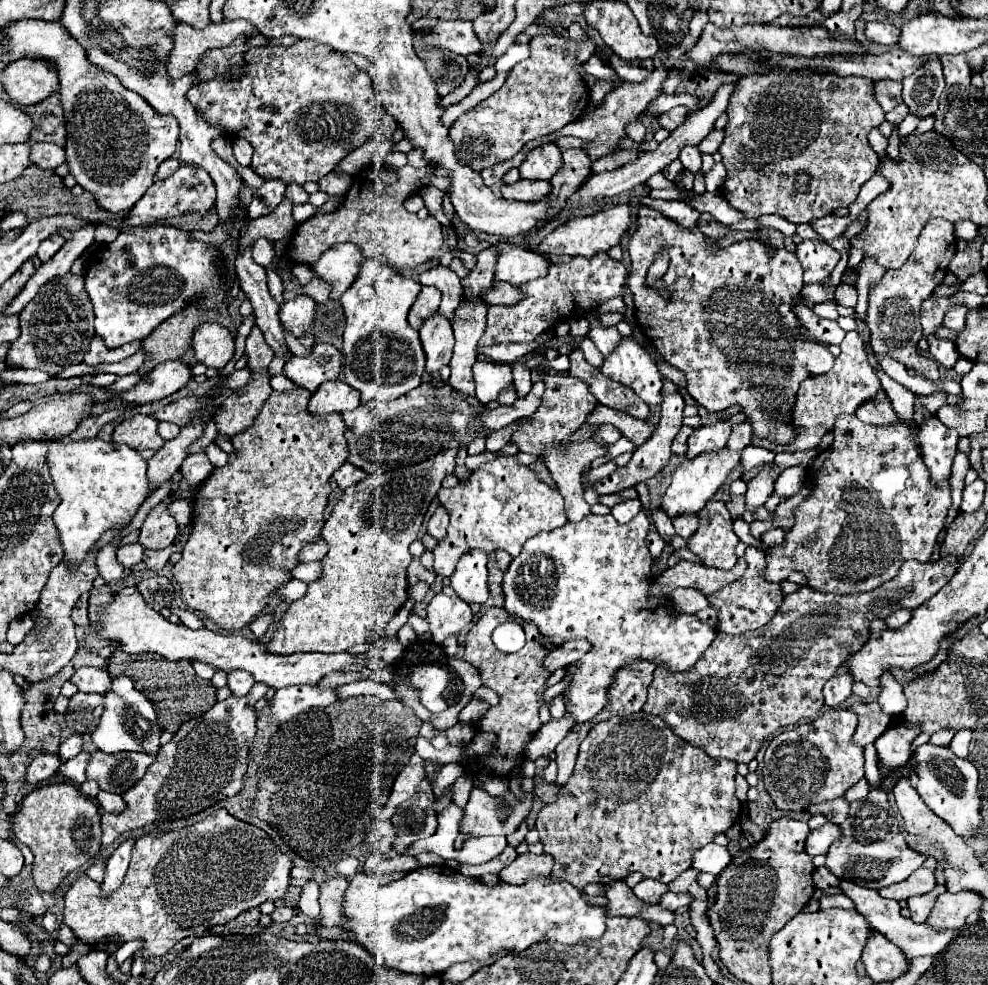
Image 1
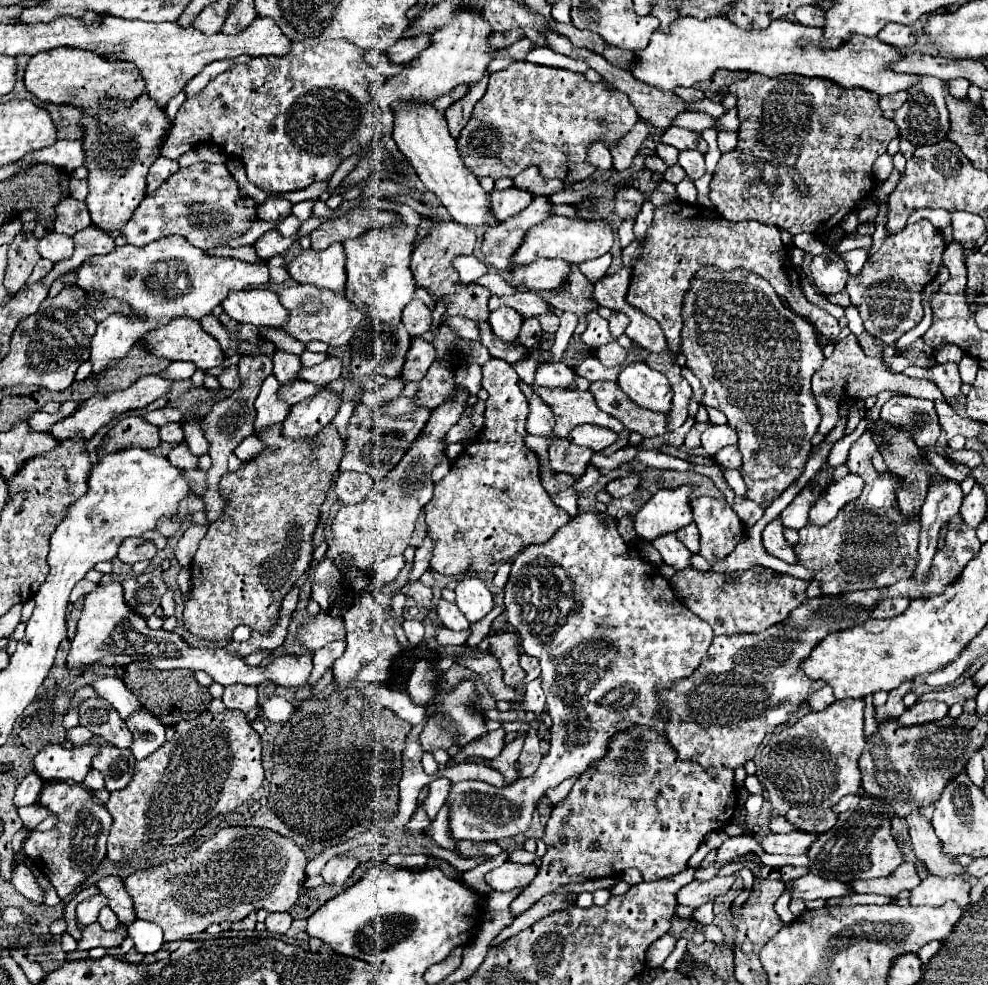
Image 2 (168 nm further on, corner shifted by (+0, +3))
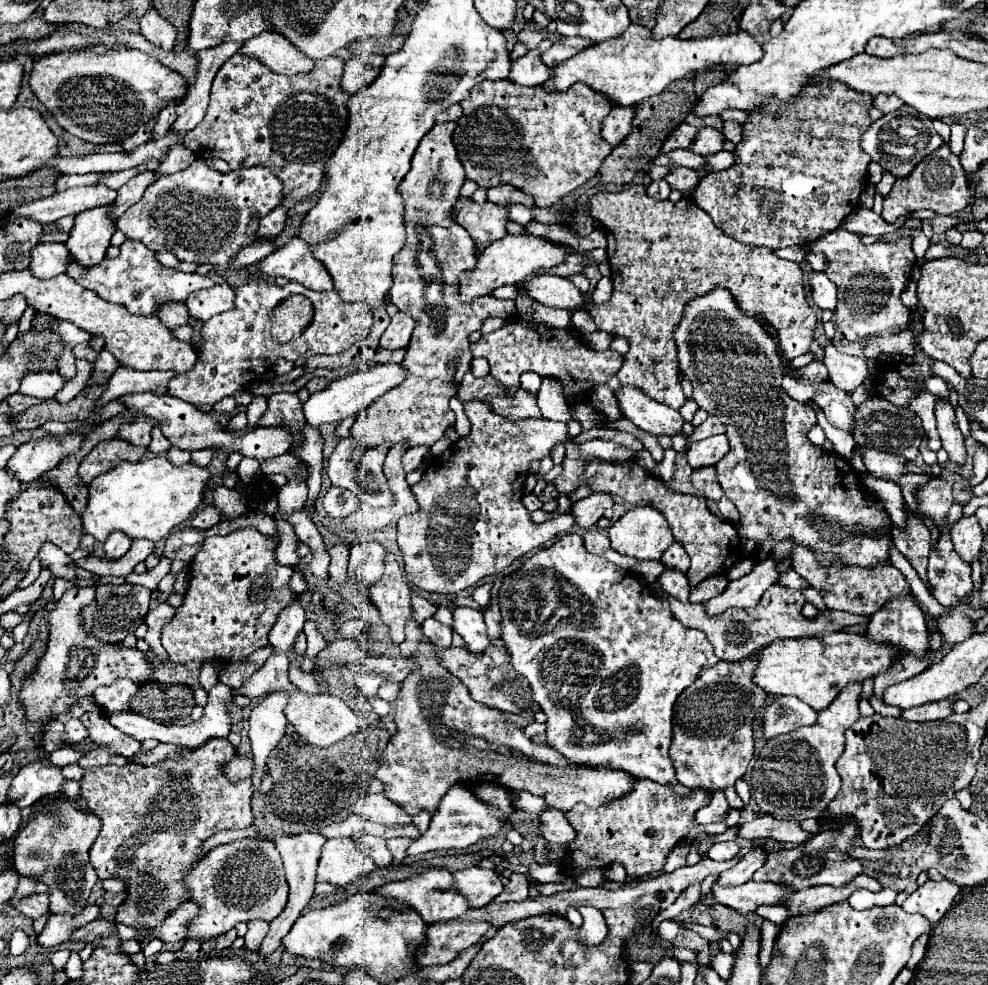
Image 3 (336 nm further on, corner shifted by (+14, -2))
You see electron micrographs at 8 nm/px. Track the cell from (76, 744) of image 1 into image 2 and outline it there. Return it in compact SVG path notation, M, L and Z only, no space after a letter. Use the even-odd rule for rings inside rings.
M82 725L72 727L72 729L66 731L66 739L68 739L72 745L84 745L90 737L92 737L92 733L90 733L86 727L82 727Z

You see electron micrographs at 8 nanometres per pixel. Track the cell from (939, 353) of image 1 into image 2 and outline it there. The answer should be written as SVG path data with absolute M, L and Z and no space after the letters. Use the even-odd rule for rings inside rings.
M942 363L934 365L932 369L919 370L919 367L910 366L903 373L910 377L932 379L940 391L946 395L946 401L954 407L956 405L956 395L960 391L960 375L958 375L958 365L956 363Z

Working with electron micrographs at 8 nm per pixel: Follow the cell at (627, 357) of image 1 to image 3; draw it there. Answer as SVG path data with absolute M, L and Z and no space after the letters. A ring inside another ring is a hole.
M622 386L618 390L618 402L622 414L632 420L638 428L646 430L652 436L676 436L682 432L684 418L678 410L662 406L660 402L644 396L640 388Z

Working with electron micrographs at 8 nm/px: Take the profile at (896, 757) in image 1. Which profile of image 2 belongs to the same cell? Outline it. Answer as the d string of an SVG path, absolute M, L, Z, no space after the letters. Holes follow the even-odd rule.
M924 701L924 703L916 703L912 707L908 707L900 719L898 725L900 727L914 727L914 725L924 725L930 721L938 721L948 713L948 705L940 703L940 701Z

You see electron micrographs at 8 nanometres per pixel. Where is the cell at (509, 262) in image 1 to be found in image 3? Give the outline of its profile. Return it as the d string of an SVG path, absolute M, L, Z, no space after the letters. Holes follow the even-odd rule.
M546 274L546 276L534 278L528 284L526 294L548 308L560 308L568 312L586 308L584 294L568 278L560 278L560 276Z

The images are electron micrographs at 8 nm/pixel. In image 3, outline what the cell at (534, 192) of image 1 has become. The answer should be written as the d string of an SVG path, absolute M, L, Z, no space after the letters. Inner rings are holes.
M466 202L458 214L456 222L464 226L472 240L476 242L476 248L486 248L494 240L500 240L506 236L506 218L508 208L500 208L498 204L476 204Z

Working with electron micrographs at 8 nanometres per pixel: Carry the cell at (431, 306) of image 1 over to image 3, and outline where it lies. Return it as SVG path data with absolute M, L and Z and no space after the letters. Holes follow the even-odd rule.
M398 312L396 316L392 316L390 326L388 326L386 332L382 334L382 338L380 338L380 346L382 346L382 348L388 348L388 350L400 350L400 348L406 348L408 342L410 342L414 324L416 324L416 322L414 322L412 316L404 314L404 312Z

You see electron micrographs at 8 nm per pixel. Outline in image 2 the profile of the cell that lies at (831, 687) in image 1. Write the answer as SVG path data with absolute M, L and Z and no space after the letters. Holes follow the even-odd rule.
M822 685L810 699L808 699L808 705L812 707L812 711L822 711L826 709L828 705L832 705L836 699L834 699L834 693L832 693L832 687L830 685Z

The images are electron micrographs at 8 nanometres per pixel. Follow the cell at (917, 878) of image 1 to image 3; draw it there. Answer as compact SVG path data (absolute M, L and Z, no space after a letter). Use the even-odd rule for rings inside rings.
M860 874L856 876L852 882L840 886L840 888L834 888L834 886L812 886L812 888L804 888L800 892L794 892L792 896L784 898L780 904L788 908L790 916L800 916L800 914L810 914L810 912L816 912L828 904L834 904L834 902L840 902L840 900L848 900L848 896L858 890L858 888L866 888L870 892L878 892L882 890L880 882L866 876L866 874Z

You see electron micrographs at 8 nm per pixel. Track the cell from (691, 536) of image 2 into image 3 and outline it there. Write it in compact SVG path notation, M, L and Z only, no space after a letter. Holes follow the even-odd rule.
M674 542L674 544L664 552L660 564L662 564L664 568L668 568L668 570L680 570L680 572L686 574L686 572L688 572L688 566L690 566L690 560L688 560L688 554L684 552L682 544L676 544L676 542Z

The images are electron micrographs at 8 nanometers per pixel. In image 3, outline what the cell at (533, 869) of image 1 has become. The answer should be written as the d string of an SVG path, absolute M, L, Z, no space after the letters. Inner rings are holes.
M466 868L452 874L452 888L468 900L472 908L482 908L490 904L502 892L502 878L494 870L484 868Z

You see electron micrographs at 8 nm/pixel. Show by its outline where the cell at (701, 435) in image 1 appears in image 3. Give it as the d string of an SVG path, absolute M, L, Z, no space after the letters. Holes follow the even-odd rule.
M726 434L704 438L704 440L694 442L690 446L690 450L688 450L688 464L692 468L712 466L720 458L724 458L728 454L728 450L730 450L730 444L728 444L728 436Z

